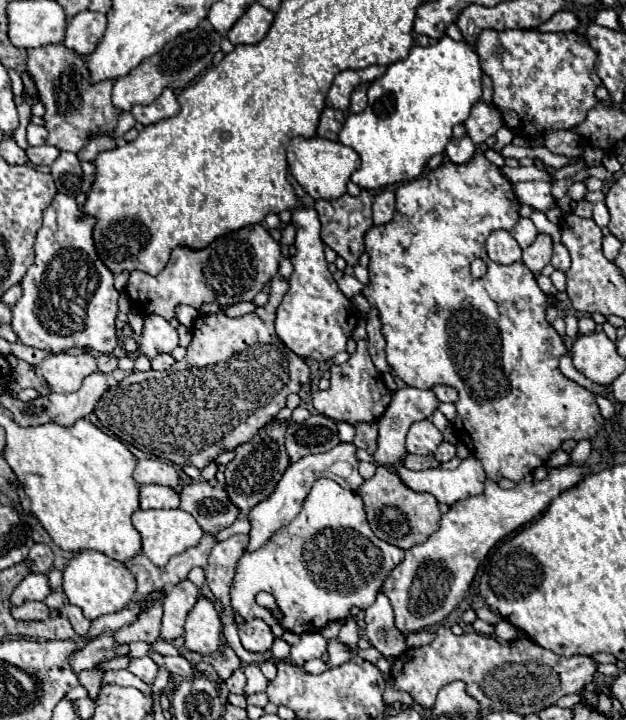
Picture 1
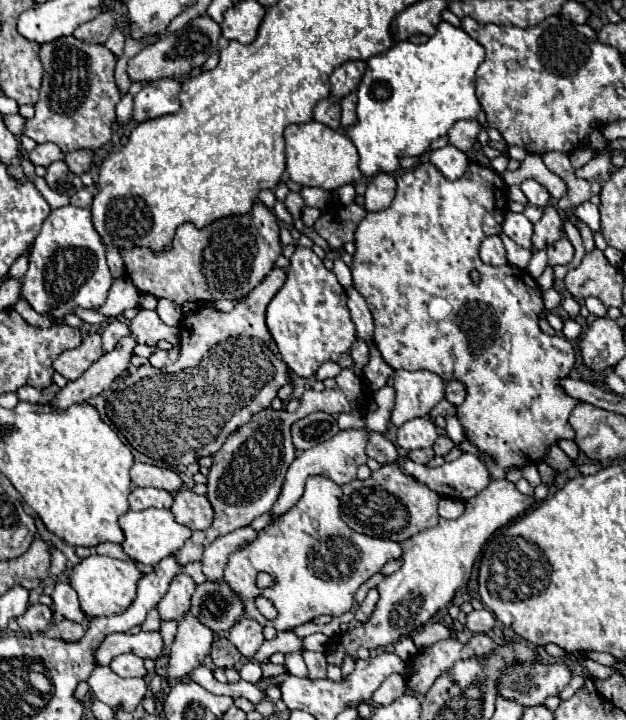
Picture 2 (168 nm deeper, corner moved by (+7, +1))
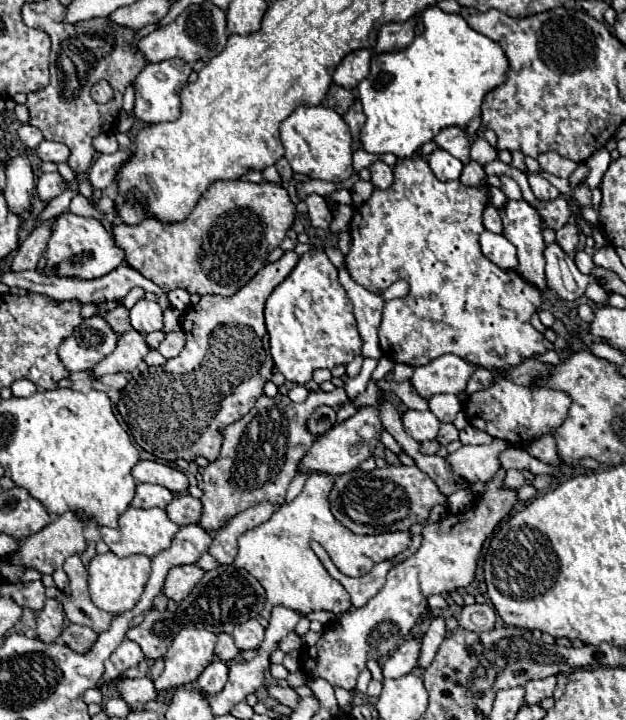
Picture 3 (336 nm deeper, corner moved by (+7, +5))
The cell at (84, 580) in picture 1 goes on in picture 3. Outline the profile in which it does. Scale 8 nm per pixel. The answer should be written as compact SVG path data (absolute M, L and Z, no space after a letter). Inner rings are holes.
M107 552L101 556L97 554L87 570L89 570L89 594L95 606L111 614L121 614L133 610L135 604L139 602L151 574L151 558L143 554L119 558L113 552Z

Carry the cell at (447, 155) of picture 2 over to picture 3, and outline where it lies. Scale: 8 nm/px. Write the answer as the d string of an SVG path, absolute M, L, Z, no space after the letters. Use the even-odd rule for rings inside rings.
M437 148L431 156L429 156L429 166L433 170L433 174L441 180L441 182L447 182L447 180L457 180L461 176L461 170L463 170L463 164L451 156L449 152Z

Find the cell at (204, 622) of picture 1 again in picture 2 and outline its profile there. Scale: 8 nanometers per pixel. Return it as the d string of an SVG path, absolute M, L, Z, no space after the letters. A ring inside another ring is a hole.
M185 614L179 620L179 630L171 646L169 678L187 676L193 668L197 668L209 654L211 644L211 630L201 624L193 614Z

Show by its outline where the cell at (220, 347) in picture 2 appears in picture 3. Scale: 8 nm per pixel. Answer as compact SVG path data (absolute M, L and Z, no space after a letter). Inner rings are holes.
M289 250L277 262L265 264L261 272L257 272L257 276L253 276L253 280L249 280L249 284L245 284L245 288L241 288L235 296L201 296L201 300L185 312L183 332L187 342L183 352L177 358L167 360L165 366L141 364L137 368L131 382L121 392L117 410L143 450L169 462L177 458L195 460L197 456L203 456L209 462L219 458L223 430L229 424L241 420L253 408L257 398L263 394L263 384L273 376L273 358L265 348L267 330L263 322L263 308L269 294L289 276L297 260L299 256L295 250Z

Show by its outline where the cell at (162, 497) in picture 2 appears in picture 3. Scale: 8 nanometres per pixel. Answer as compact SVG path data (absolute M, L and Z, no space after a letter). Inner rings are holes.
M137 484L133 508L165 508L173 500L173 494L159 484Z

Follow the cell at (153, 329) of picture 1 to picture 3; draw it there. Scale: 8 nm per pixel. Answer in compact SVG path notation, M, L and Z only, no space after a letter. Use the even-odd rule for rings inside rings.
M141 298L133 308L131 308L131 326L141 332L155 332L163 328L163 312L157 302Z

